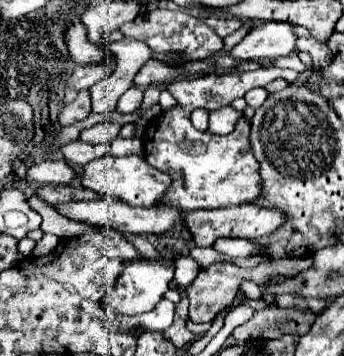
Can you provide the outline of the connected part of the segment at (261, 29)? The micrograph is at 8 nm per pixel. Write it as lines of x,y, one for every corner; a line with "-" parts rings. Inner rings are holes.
263,22
255,26
245,40
233,46
227,54
237,60
251,60
251,62
267,62
273,58
289,56
295,48
297,36
293,34
291,24
281,22

